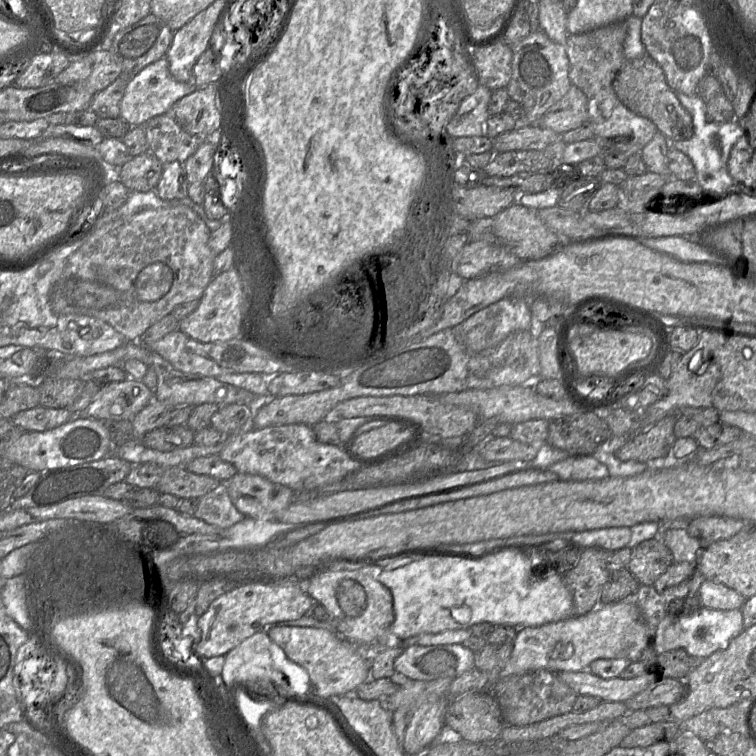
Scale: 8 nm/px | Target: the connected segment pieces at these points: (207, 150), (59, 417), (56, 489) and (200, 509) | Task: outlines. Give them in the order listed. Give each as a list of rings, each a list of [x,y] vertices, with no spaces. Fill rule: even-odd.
[[[218,132],[207,136],[199,148],[183,163],[189,184],[202,183],[211,174],[214,154],[219,143]]]
[[[42,406],[16,413],[11,421],[24,432],[43,432],[54,429],[68,421],[74,415],[66,408],[54,409]]]
[[[111,453],[100,460],[74,467],[40,471],[37,482],[24,496],[13,500],[10,509],[52,508],[76,498],[101,496],[109,486],[124,481],[130,470],[129,462]]]
[[[220,483],[200,497],[193,516],[221,529],[226,529],[244,518],[232,503],[226,483]]]

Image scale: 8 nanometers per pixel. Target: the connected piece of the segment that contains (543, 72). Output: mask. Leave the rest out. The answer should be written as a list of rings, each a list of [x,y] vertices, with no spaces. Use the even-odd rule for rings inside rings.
[[[542,30],[531,31],[518,44],[509,45],[512,49],[512,74],[506,87],[510,99],[521,105],[521,116],[518,126],[531,126],[540,119],[546,111],[558,102],[570,89],[569,60],[563,44],[553,42]]]

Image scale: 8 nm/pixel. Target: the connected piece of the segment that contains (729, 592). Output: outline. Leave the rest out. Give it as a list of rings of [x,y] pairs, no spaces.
[[[705,579],[697,593],[702,607],[714,610],[741,609],[746,600],[735,590]]]

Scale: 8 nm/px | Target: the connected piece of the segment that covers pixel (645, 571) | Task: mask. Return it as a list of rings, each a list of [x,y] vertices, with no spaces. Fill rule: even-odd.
[[[660,537],[645,540],[632,548],[627,566],[640,585],[653,586],[674,562],[669,548]]]

